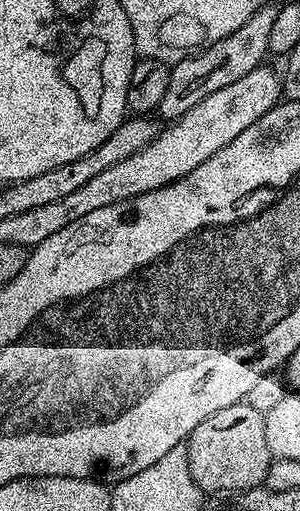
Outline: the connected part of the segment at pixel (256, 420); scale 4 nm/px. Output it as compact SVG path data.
M247 401L218 409L218 413L210 413L202 425L188 434L186 446L190 477L194 477L204 493L235 493L259 487L273 460L266 445L264 415L258 413L258 409L254 409Z

